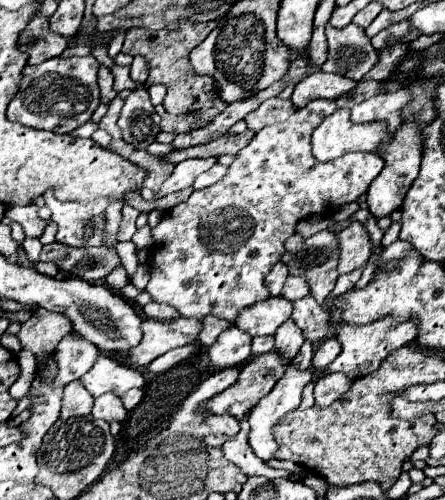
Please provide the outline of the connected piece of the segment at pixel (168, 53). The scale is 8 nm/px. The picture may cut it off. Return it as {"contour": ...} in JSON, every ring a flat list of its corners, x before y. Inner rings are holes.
{"contour":[[202,22,202,24,180,24,178,30,158,30,152,32,148,28,130,28,126,30,126,40,122,52,126,54,140,54,150,62,150,76,148,84,152,82,164,82,168,86,168,94,164,98,164,108,170,114,186,114,186,112,198,112,200,120,194,124,194,128,208,126,218,114,226,110,226,102,218,96,218,88,214,80,208,76,198,76,190,68,190,50,196,48,212,30,218,26,218,22]]}

